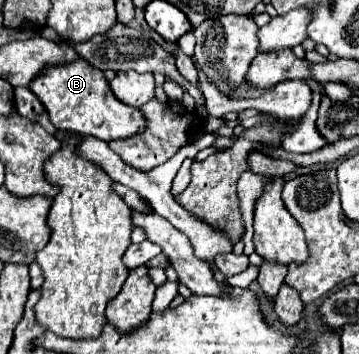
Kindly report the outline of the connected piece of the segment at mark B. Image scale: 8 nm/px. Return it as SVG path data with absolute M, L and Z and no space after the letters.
M66 62L44 68L28 86L36 98L46 108L50 122L56 126L56 130L64 132L78 132L78 134L90 134L94 138L100 138L104 142L128 138L144 130L146 120L142 118L142 112L138 108L126 106L124 102L118 102L114 98L108 80L104 78L102 70L94 70L86 62Z

